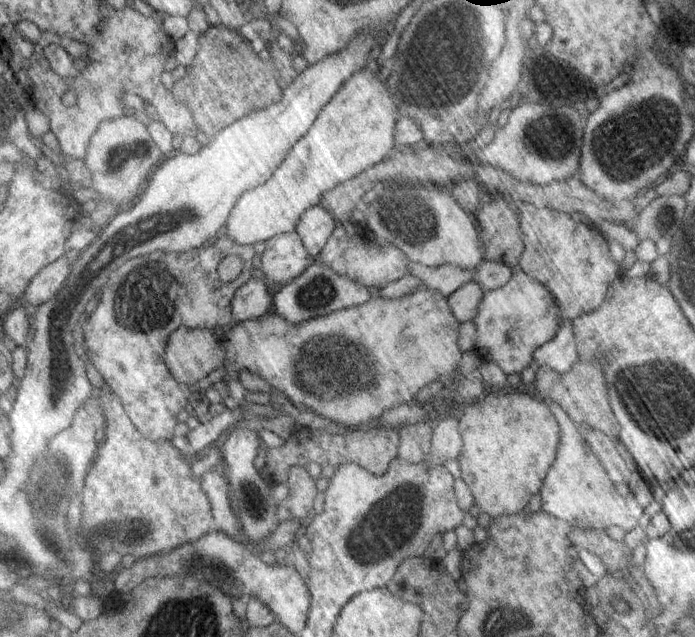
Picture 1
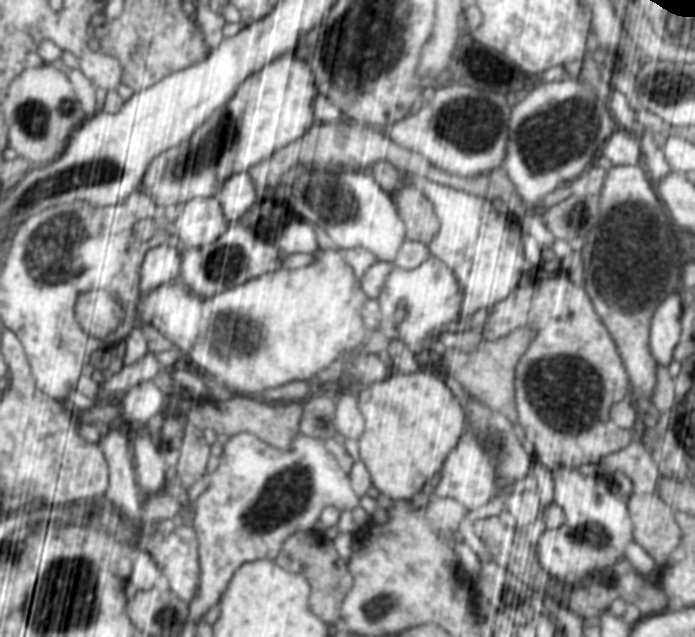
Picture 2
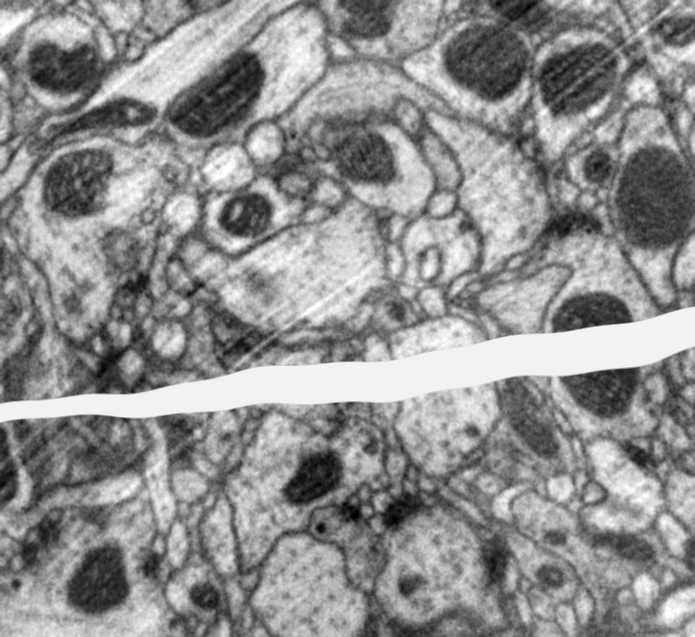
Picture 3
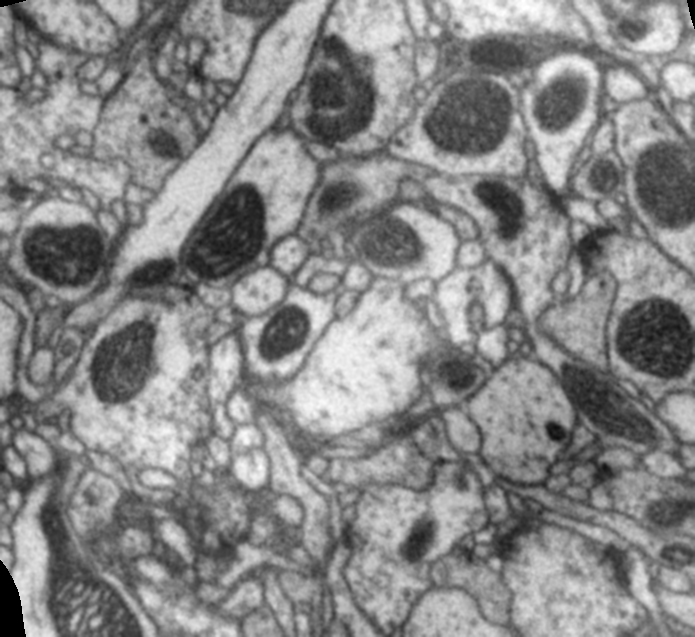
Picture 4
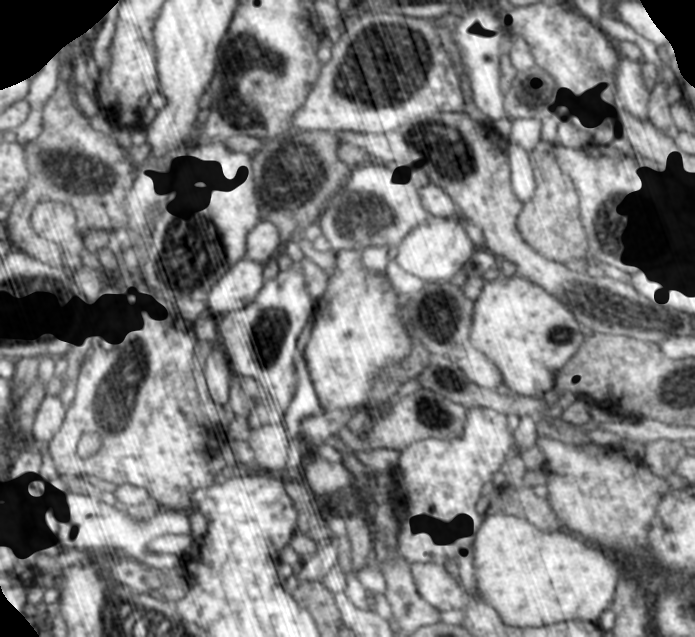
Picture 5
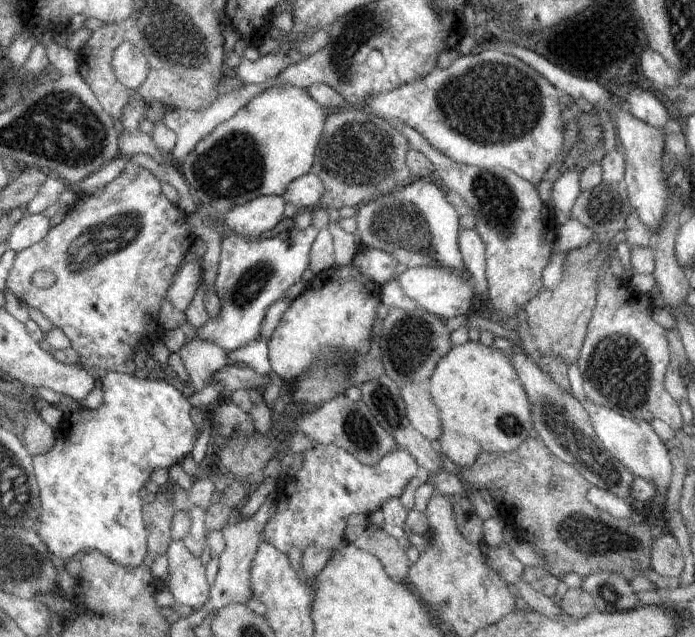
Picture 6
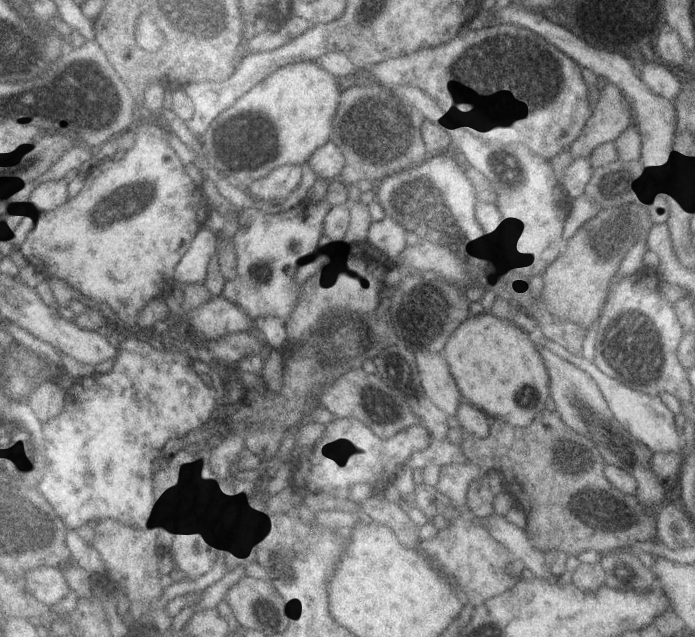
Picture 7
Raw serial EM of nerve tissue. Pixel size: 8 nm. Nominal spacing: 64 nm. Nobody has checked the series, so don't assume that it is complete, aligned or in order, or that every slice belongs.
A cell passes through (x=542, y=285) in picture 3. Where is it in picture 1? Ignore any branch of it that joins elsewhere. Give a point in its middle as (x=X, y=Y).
(x=582, y=393)

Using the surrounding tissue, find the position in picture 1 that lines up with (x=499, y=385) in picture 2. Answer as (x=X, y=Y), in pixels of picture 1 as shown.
(x=595, y=396)

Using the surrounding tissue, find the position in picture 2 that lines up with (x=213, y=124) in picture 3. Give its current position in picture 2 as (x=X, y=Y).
(x=189, y=179)

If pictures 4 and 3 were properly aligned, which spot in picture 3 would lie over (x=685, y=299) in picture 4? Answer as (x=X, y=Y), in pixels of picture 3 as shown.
(x=633, y=303)

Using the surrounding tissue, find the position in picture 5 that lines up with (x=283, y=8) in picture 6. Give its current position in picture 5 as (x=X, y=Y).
(x=154, y=93)

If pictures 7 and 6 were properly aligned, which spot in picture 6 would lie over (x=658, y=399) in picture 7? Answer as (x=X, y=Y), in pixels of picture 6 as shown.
(x=644, y=423)

